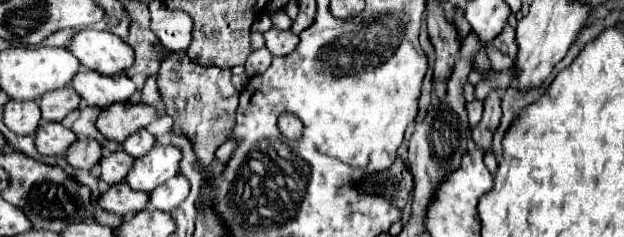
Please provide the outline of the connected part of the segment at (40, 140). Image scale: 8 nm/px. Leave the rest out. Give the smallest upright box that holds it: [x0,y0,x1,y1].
[35,122,77,156]

